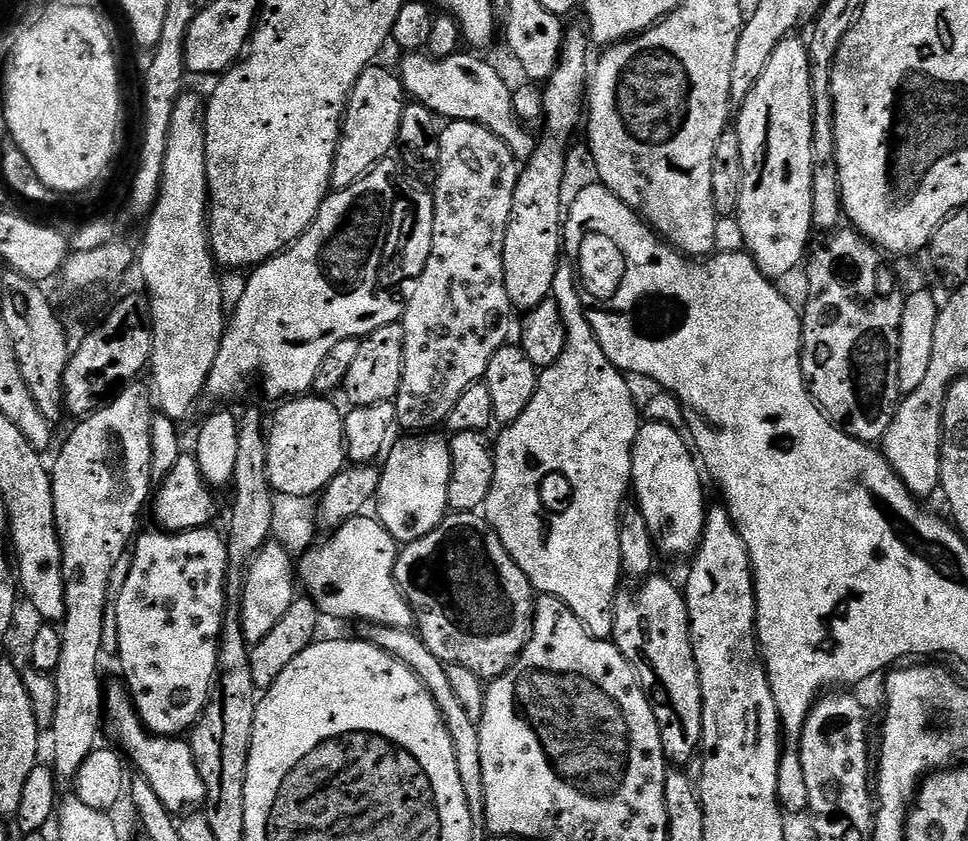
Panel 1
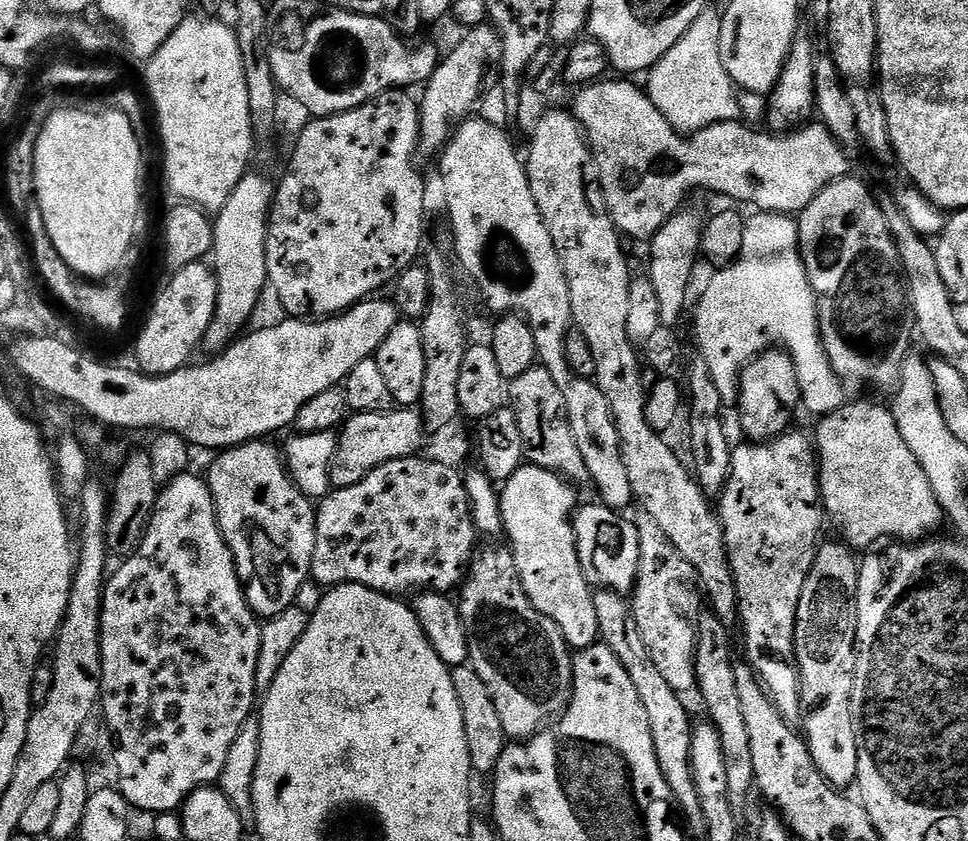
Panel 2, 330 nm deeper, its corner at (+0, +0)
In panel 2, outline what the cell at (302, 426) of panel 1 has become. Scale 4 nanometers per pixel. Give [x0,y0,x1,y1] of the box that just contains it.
[332,408,426,488]

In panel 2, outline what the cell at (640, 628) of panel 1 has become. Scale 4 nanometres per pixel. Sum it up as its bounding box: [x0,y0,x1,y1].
[572,502,639,594]

